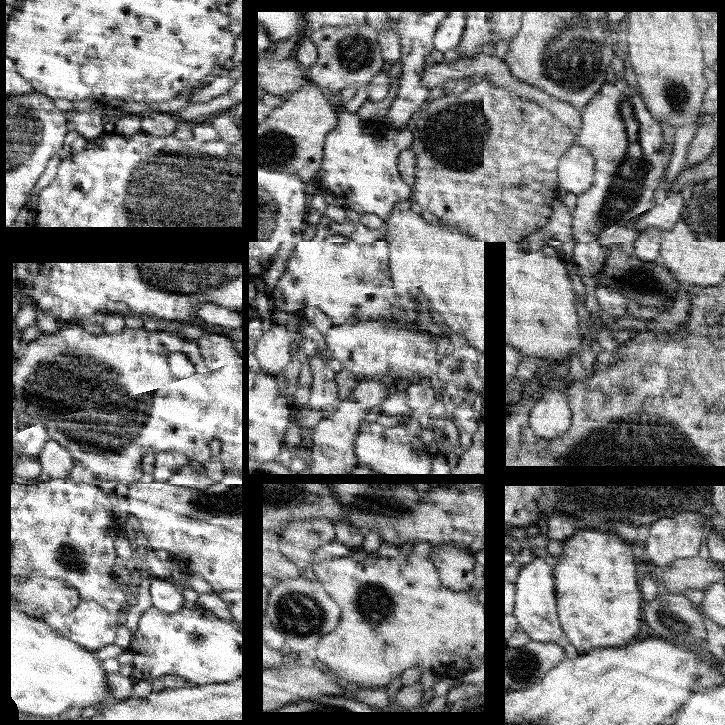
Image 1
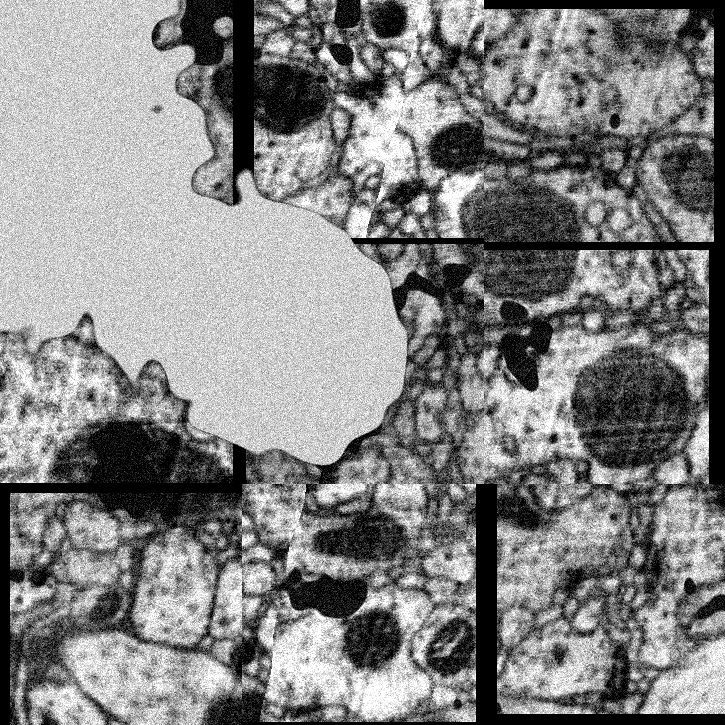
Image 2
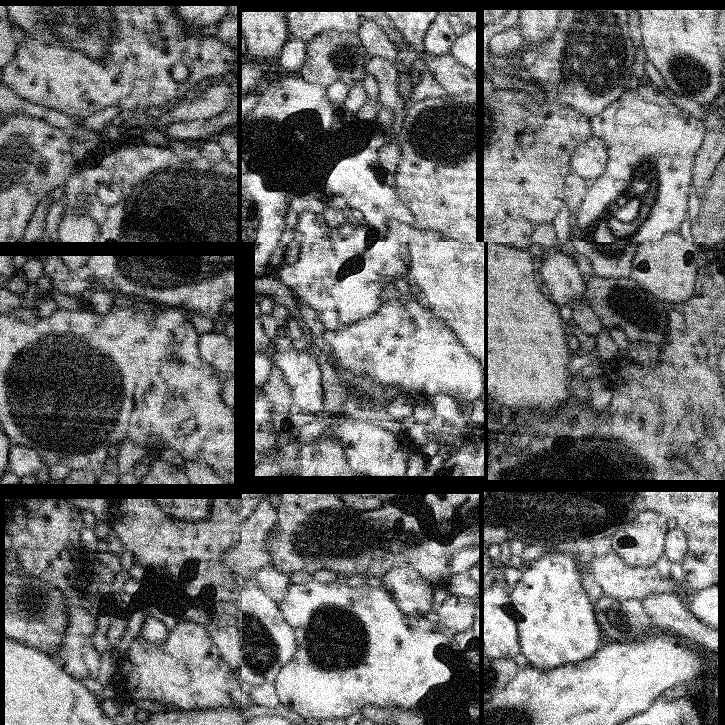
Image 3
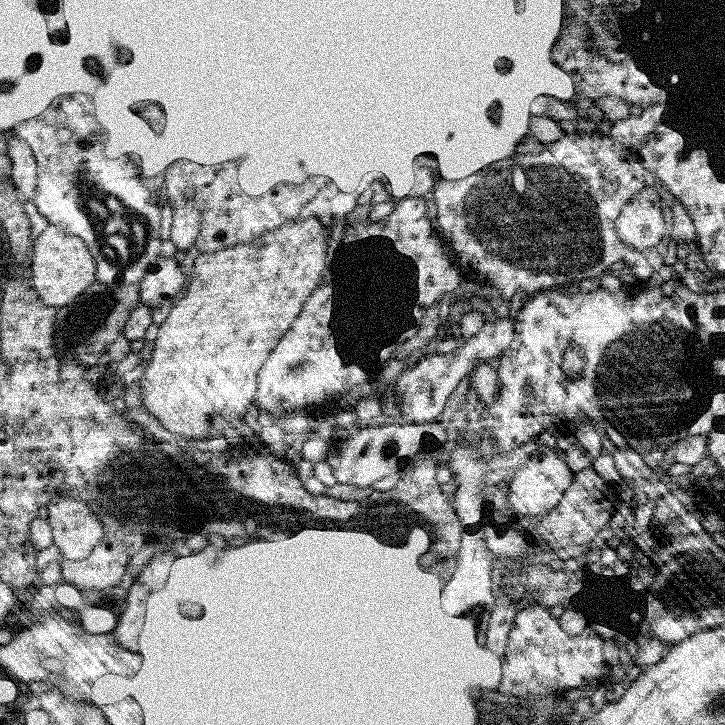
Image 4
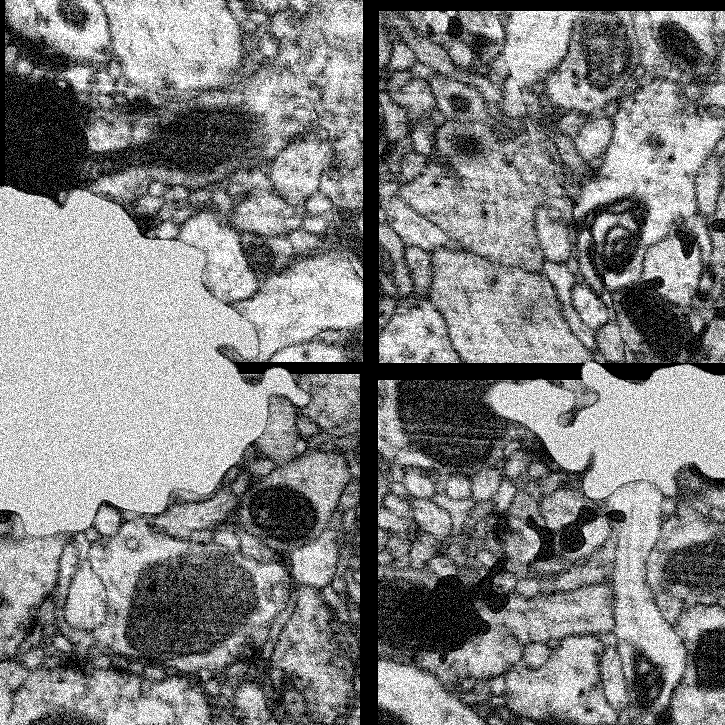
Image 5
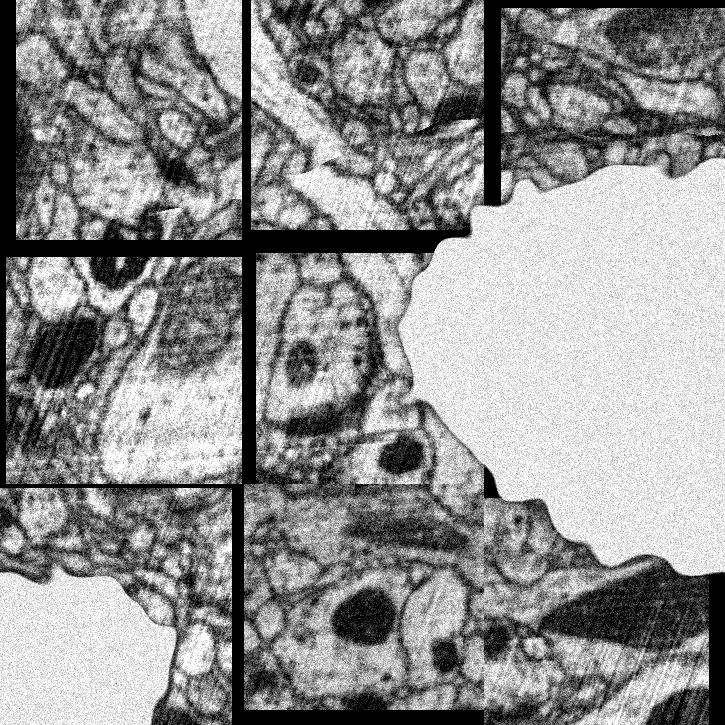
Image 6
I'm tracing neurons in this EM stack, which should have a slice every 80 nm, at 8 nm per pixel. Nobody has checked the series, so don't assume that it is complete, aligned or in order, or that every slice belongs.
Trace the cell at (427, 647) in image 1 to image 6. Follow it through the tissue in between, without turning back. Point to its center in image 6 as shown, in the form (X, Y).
(342, 642)

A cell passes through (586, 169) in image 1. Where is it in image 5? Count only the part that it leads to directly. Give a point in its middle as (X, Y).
(595, 139)

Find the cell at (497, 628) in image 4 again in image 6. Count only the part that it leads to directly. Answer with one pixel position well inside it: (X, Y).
(476, 665)

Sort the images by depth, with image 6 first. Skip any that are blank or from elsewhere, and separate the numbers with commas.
6, 5, 4, 3, 2, 1

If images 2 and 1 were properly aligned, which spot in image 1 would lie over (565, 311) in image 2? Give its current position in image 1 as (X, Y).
(139, 310)

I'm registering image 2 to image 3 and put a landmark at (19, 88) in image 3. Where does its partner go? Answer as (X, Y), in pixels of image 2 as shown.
(685, 109)

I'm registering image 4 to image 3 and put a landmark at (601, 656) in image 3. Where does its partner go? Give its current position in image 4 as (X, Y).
(115, 648)

